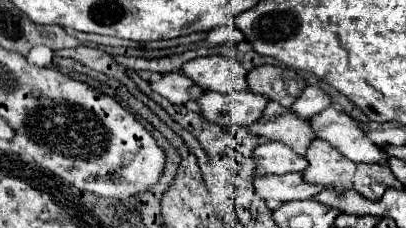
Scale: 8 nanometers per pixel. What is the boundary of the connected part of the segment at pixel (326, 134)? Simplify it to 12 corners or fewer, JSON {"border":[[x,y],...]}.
{"border":[[333,105],[309,125],[315,137],[351,161],[377,163],[387,153]]}

